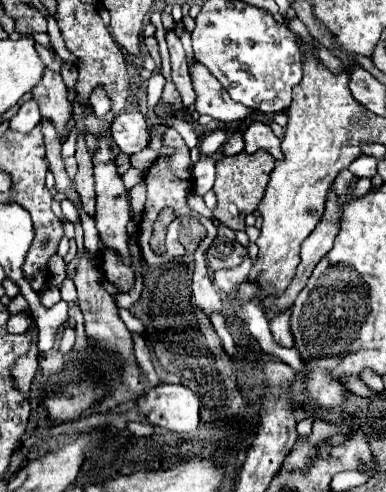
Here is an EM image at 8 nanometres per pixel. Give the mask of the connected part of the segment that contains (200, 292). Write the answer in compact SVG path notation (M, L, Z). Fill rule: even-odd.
M208 218L201 220L208 232L194 255L195 269L192 276L192 292L196 304L198 304L206 314L210 314L210 310L222 310L220 294L214 290L214 284L212 284L212 280L210 280L210 272L208 272L208 266L206 266L206 252L210 244L214 241L214 238L216 238L218 231L213 220Z

